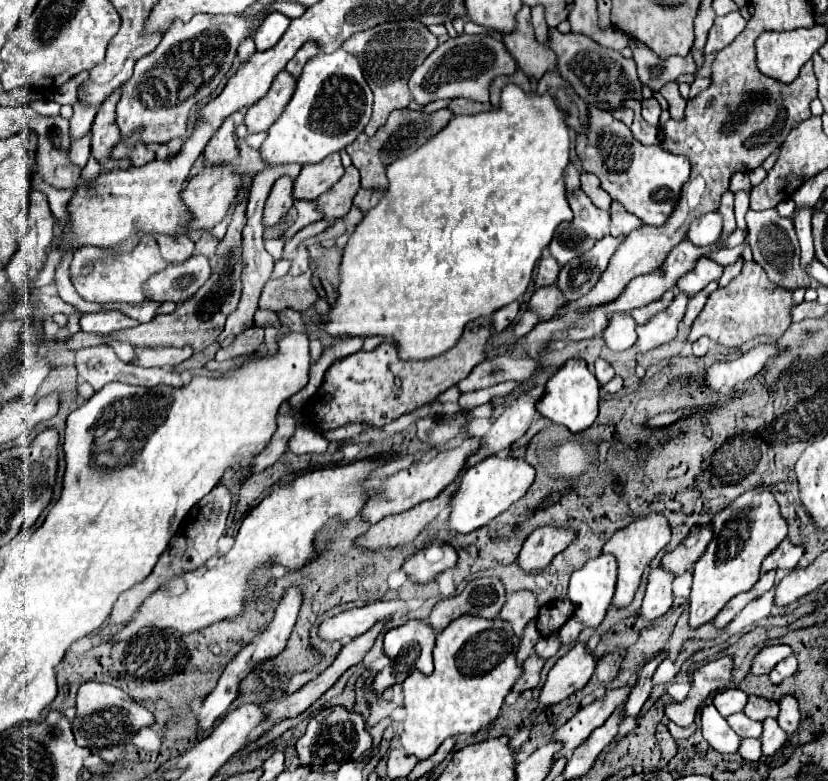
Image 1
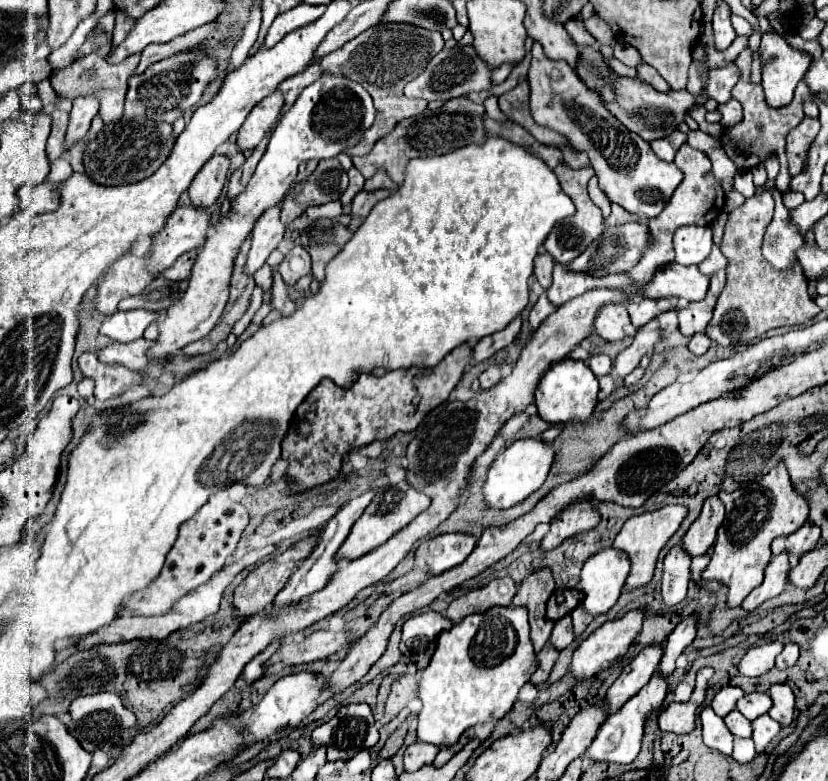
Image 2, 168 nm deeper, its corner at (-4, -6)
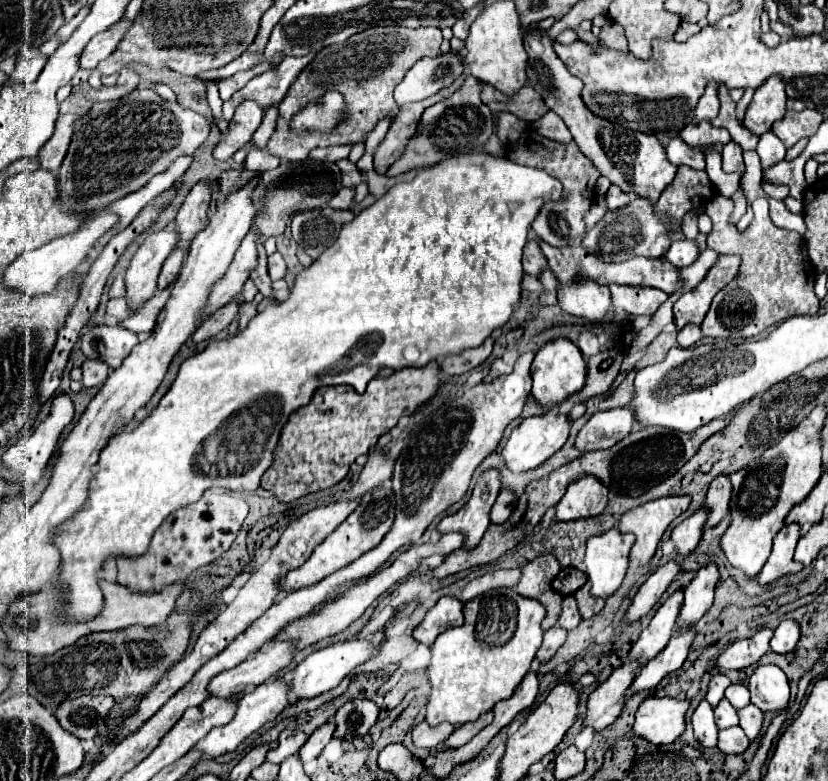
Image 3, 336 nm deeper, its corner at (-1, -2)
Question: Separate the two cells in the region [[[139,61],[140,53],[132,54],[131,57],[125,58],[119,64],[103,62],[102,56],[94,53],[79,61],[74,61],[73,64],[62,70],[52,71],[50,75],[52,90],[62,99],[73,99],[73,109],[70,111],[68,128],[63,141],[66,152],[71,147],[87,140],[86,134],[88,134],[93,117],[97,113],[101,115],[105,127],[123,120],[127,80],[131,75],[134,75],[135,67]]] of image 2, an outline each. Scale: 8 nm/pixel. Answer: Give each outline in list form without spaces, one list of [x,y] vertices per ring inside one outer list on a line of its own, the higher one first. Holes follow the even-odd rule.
[[[140,53],[132,54],[131,57],[125,58],[123,62],[106,63],[103,62],[99,54],[89,54],[86,58],[74,61],[73,64],[62,70],[52,71],[50,83],[52,90],[62,99],[74,99],[83,95],[96,95],[100,101],[99,115],[104,122],[105,127],[123,120],[124,118],[124,101],[127,95],[127,80],[134,75],[135,67],[140,61]]]
[[[83,95],[73,99],[73,109],[70,111],[70,119],[66,130],[63,147],[65,151],[80,143],[84,143],[86,134],[90,130],[93,117],[100,109],[100,101],[96,95]]]

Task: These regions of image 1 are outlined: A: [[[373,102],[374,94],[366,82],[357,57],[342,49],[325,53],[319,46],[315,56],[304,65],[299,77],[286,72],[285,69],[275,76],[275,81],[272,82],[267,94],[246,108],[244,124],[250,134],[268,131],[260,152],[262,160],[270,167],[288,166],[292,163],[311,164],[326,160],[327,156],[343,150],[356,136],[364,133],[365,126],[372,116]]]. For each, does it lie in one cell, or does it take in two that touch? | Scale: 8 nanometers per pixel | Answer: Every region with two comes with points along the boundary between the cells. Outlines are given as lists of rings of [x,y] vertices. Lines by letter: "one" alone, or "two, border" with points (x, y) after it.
A: two, border (298, 77), (296, 87), (290, 99), (276, 120), (268, 128), (268, 131)

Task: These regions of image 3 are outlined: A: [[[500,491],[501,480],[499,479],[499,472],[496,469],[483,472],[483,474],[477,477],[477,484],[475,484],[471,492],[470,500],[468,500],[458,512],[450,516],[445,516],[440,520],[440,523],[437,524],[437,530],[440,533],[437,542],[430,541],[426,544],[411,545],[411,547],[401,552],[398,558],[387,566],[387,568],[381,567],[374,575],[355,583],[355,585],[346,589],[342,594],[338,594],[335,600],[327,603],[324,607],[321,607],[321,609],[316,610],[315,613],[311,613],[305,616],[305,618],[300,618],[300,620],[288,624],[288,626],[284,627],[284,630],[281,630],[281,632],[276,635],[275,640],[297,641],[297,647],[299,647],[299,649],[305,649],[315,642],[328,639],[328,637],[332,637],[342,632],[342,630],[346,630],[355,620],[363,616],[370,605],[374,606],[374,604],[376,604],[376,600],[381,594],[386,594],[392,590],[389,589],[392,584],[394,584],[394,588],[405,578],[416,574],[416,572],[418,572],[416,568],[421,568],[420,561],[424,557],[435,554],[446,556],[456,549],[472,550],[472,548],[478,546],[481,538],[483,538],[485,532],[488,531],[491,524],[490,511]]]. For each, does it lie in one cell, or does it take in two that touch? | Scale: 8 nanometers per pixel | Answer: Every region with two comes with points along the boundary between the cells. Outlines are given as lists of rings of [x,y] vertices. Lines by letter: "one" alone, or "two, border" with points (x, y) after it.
A: two, border (440, 536), (443, 533), (458, 532), (463, 537), (463, 541), (460, 544), (461, 548)

